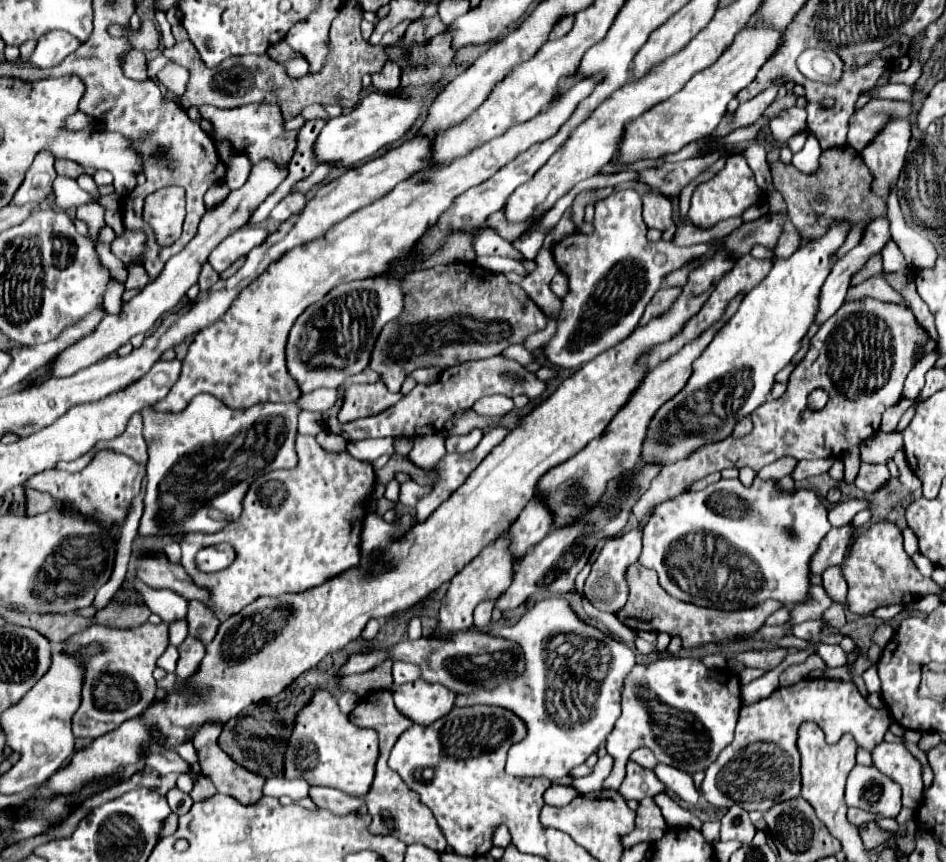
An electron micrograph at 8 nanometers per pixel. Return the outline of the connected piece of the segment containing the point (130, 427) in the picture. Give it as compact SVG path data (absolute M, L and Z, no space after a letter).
M133 414L129 424L127 424L127 430L111 440L111 442L101 442L97 446L99 450L113 450L113 452L119 452L119 454L125 454L125 456L131 456L133 460L137 462L147 462L147 442L143 438L143 416L141 414Z

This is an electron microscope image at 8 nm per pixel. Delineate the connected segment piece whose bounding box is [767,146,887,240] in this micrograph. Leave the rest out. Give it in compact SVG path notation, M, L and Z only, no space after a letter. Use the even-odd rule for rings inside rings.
M837 146L825 150L821 154L819 170L809 176L795 170L795 166L785 166L780 160L778 151L768 152L767 162L773 174L773 186L783 194L789 208L789 220L799 230L803 240L815 240L825 236L831 224L835 224L837 220L845 218L849 222L849 228L853 228L859 222L871 224L873 220L885 216L887 212L885 198L871 194L869 190L871 174L861 154L851 146ZM831 214L839 214L839 218Z

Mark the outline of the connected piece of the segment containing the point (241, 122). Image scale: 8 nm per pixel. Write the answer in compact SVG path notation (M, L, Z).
M245 104L239 108L231 108L231 110L221 110L221 108L213 108L213 106L203 106L201 108L201 118L211 120L215 134L215 140L229 140L233 144L233 148L237 152L243 152L251 158L253 164L259 162L259 158L273 158L279 164L289 164L291 154L295 150L295 136L297 130L287 132L283 130L283 118L281 118L281 110L277 104Z

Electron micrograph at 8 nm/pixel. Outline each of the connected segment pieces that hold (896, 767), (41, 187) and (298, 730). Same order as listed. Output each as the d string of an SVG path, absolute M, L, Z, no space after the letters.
M891 742L877 744L871 756L873 764L903 788L903 806L915 810L923 798L921 764L917 762L917 758L903 744Z
M47 150L39 152L35 156L35 162L33 162L33 166L27 172L21 188L13 196L13 204L33 202L33 204L41 206L44 199L47 200L51 196L51 192L53 192L53 180L57 178L53 162L55 162L55 158Z
M317 688L311 700L299 710L291 738L285 746L285 778L303 778L311 786L331 786L347 794L365 796L377 762L375 730L359 728L339 710L337 698L325 688Z

